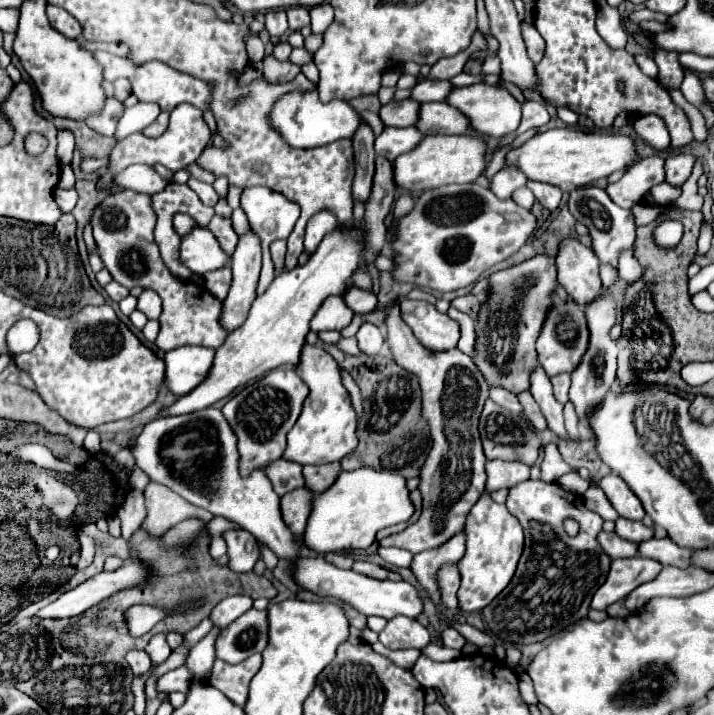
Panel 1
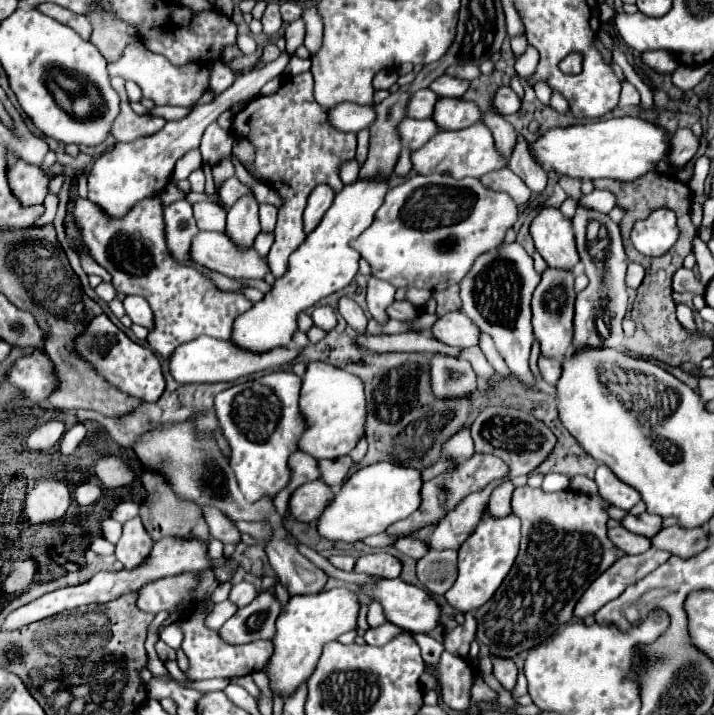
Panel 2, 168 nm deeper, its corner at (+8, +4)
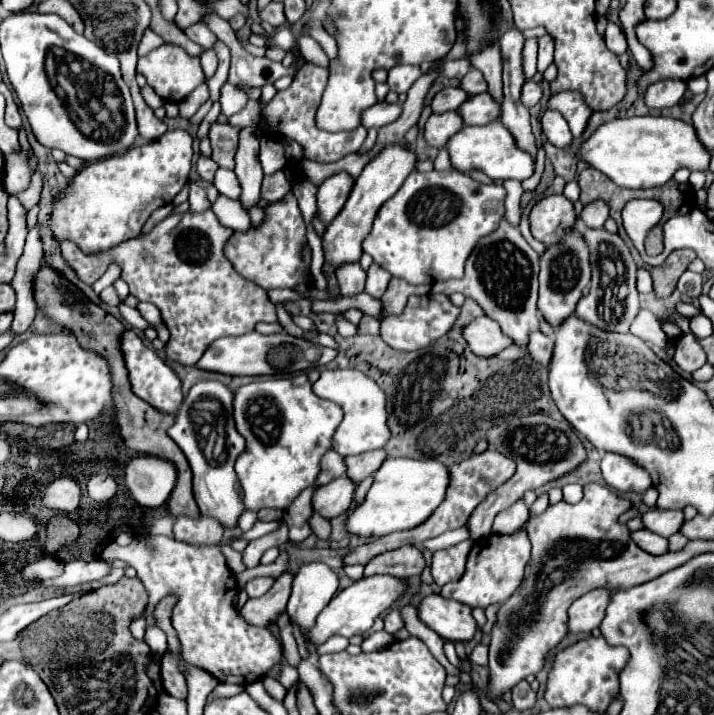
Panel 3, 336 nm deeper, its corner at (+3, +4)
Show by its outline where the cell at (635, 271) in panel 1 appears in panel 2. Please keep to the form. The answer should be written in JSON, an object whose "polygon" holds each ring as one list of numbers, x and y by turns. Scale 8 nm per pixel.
{"polygon":[[630,262,630,264,628,264,628,274,626,274,626,284,628,284,630,288,638,288,640,282,642,282,642,278,644,278,644,268,642,268,640,264]]}

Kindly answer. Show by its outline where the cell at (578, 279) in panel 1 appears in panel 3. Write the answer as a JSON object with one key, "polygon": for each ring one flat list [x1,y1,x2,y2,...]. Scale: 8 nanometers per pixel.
{"polygon":[[551,194,537,200,529,214,531,234,545,246,555,244,561,238,561,234,573,226,573,222,573,202,567,200,563,194]]}

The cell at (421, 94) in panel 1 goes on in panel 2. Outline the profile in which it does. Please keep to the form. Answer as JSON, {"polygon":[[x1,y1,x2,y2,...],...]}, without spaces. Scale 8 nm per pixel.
{"polygon":[[448,74,438,76,430,86,432,92,436,92,438,96,452,96,452,98,460,98,466,90,468,90,468,80,460,80]]}

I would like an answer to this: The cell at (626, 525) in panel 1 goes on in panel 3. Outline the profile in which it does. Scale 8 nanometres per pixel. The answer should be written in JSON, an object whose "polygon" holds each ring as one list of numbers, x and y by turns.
{"polygon":[[649,510,643,514,643,524,647,530,669,538,671,534,681,530,681,524,685,522,681,510]]}

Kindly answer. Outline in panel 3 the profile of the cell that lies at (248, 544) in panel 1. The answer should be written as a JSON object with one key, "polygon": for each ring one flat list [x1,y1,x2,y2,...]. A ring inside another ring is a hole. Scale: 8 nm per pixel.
{"polygon":[[217,380,197,382,185,396,175,416,175,424,167,432,177,442,177,446,183,450,183,454,187,456,191,464,193,494,195,494,199,510,207,516,217,518,225,528,237,526,237,518,245,510,245,506,243,506,243,496,241,496,241,484,237,480,233,464,235,464,235,458,245,448,245,438,235,428,233,392],[201,398,219,400,221,410,193,410,193,404]]}

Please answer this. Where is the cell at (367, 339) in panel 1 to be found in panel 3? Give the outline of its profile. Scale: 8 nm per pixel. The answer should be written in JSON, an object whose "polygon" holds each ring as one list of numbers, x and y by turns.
{"polygon":[[359,262,353,264,343,264,337,268,337,280,343,296,355,296,363,290,365,286,365,270,361,268]]}

